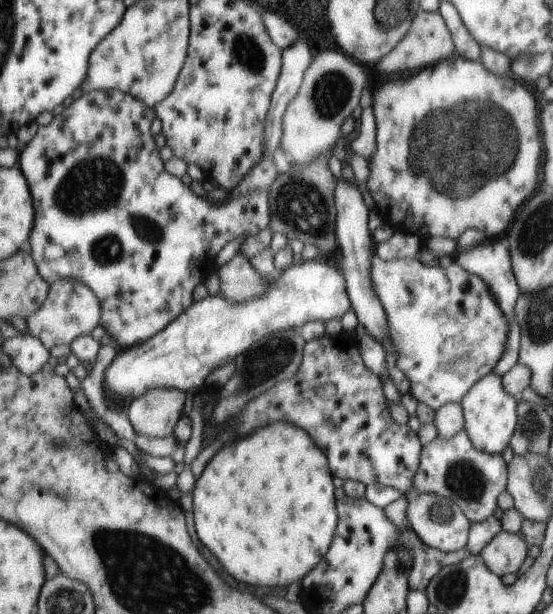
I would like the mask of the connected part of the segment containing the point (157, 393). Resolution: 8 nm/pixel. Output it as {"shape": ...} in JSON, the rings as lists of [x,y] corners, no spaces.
{"shape":[[[154,388],[146,390],[127,403],[126,412],[138,436],[163,438],[173,433],[184,407],[184,393],[178,388]]]}

